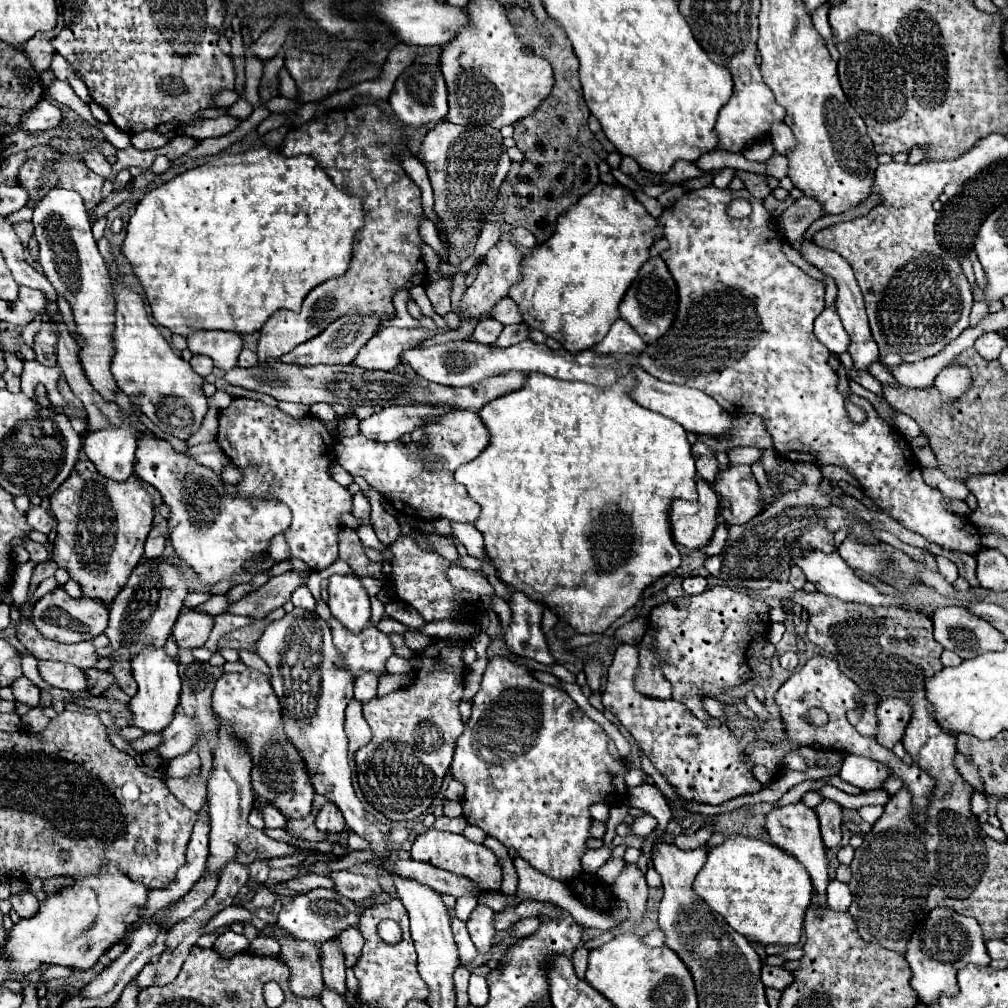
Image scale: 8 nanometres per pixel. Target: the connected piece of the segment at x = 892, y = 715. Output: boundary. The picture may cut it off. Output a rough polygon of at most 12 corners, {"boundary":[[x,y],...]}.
{"boundary":[[911,702],[879,704],[877,742],[893,748],[911,720]]}

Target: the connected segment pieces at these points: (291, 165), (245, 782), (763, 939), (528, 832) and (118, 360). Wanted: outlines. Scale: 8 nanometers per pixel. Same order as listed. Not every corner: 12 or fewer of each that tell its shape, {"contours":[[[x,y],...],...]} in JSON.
{"contours":[[[309,156],[211,158],[121,254],[173,334],[251,336],[343,276],[357,196]],[[221,724],[207,784],[205,874],[293,856],[247,824],[251,758]],[[729,836],[693,890],[751,944],[795,946],[809,872]],[[491,658],[451,776],[465,820],[561,882],[589,806],[627,796],[607,736]],[[115,288],[111,372],[165,434],[187,440],[207,414],[203,378]]]}

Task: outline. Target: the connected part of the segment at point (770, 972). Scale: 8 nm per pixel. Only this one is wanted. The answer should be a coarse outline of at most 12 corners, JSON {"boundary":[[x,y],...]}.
{"boundary":[[763,966],[761,980],[783,990],[793,984],[793,972],[779,966]]}

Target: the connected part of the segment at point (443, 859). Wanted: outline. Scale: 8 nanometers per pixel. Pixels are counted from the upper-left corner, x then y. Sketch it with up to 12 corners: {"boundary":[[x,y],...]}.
{"boundary":[[431,828],[411,858],[465,876],[481,892],[501,890],[495,852]]}

